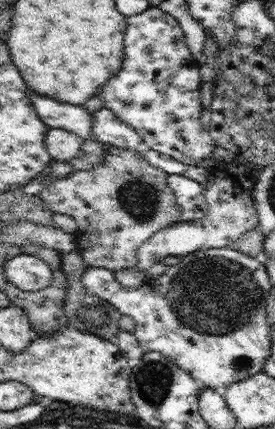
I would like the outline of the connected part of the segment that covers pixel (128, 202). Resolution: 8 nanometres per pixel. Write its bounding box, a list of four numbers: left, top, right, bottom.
[38,144,182,272]

